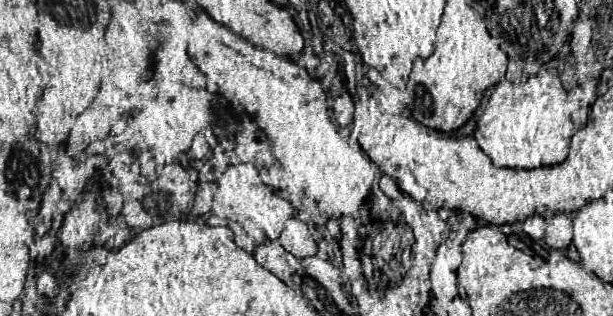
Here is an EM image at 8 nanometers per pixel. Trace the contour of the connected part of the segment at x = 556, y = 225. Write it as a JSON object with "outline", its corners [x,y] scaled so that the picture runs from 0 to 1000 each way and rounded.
{"outline":[[[904,684],[904,696],[891,709],[884,766],[897,791],[920,791],[933,766],[933,703],[920,684]]]}

